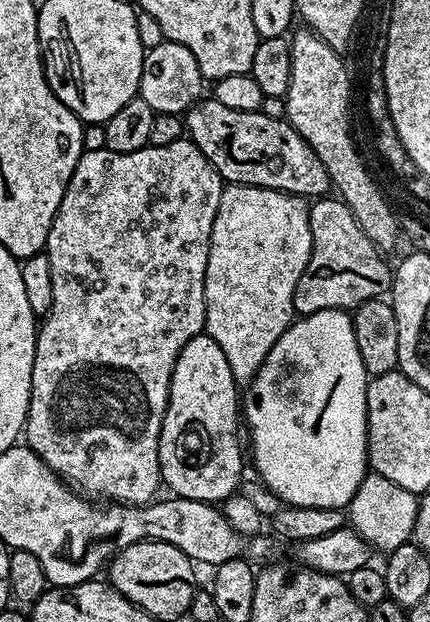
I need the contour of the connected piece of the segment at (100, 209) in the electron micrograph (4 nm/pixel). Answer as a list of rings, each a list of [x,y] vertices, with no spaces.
[[[188,137],[161,147],[147,146],[137,151],[123,153],[107,149],[85,150],[70,177],[68,186],[64,188],[64,196],[58,205],[56,216],[47,224],[46,254],[50,261],[52,304],[36,332],[32,396],[23,434],[26,436],[27,447],[81,496],[125,505],[147,505],[157,498],[156,490],[161,490],[158,437],[162,429],[162,417],[166,413],[168,404],[170,377],[174,361],[186,345],[186,341],[190,341],[195,335],[204,331],[204,278],[208,242],[214,217],[218,213],[218,201],[222,201],[225,186],[224,178],[218,173],[218,169],[214,169],[214,165]]]

